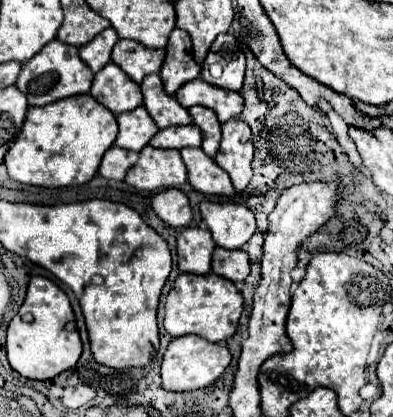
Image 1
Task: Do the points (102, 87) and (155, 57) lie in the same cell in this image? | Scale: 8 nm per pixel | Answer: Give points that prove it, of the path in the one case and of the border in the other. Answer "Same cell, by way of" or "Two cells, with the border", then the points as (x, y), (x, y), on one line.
Two cells, with the border (111, 62), (115, 63), (115, 66), (120, 67), (134, 83), (140, 84)

